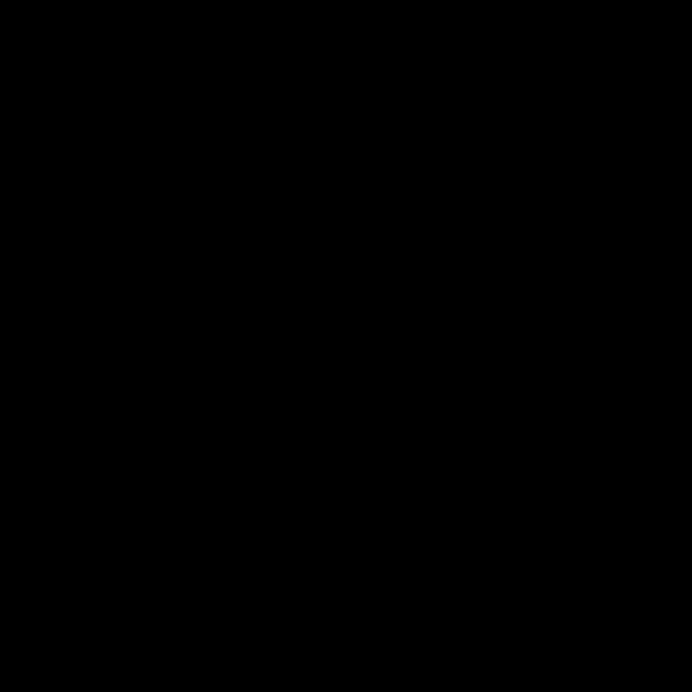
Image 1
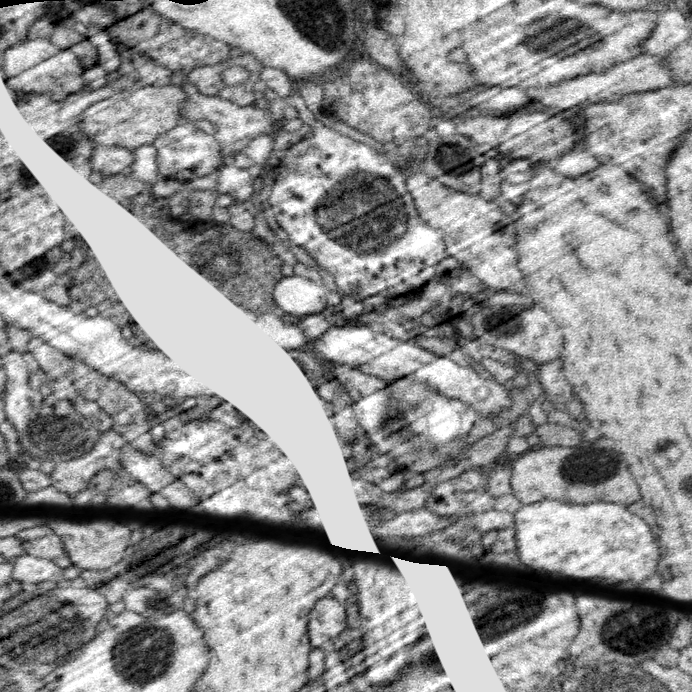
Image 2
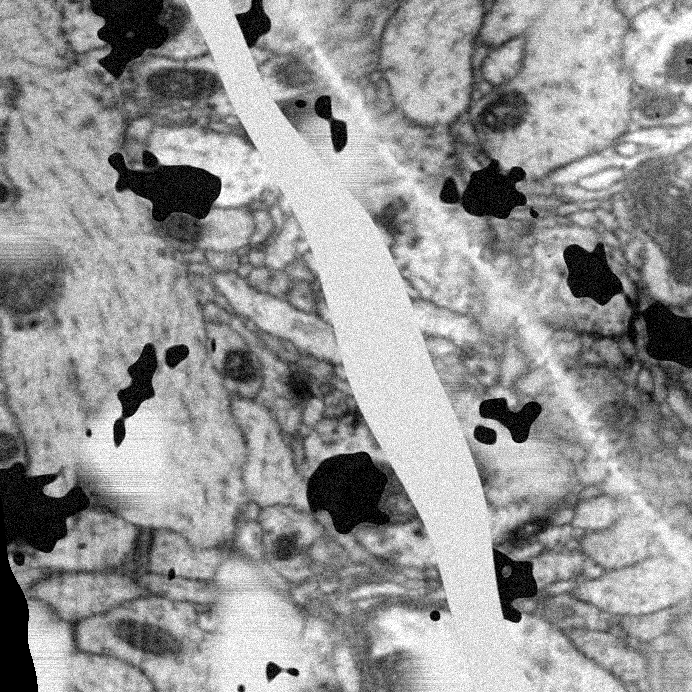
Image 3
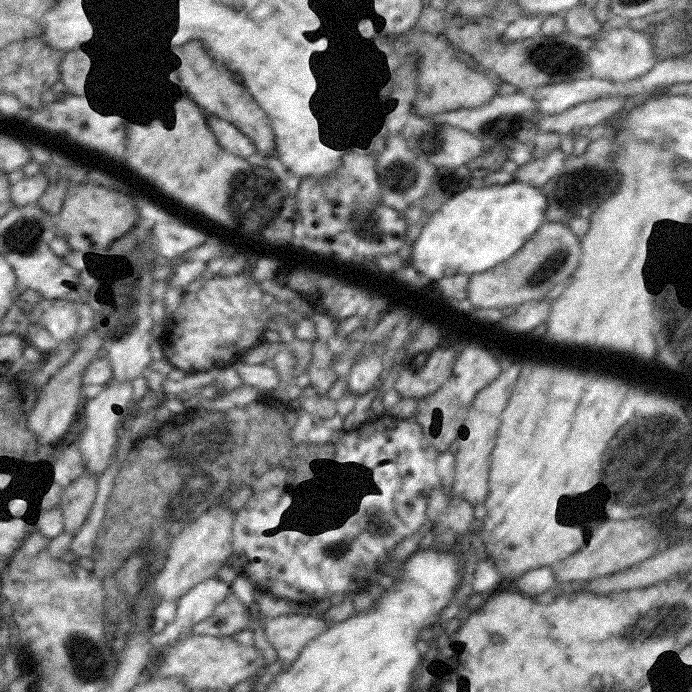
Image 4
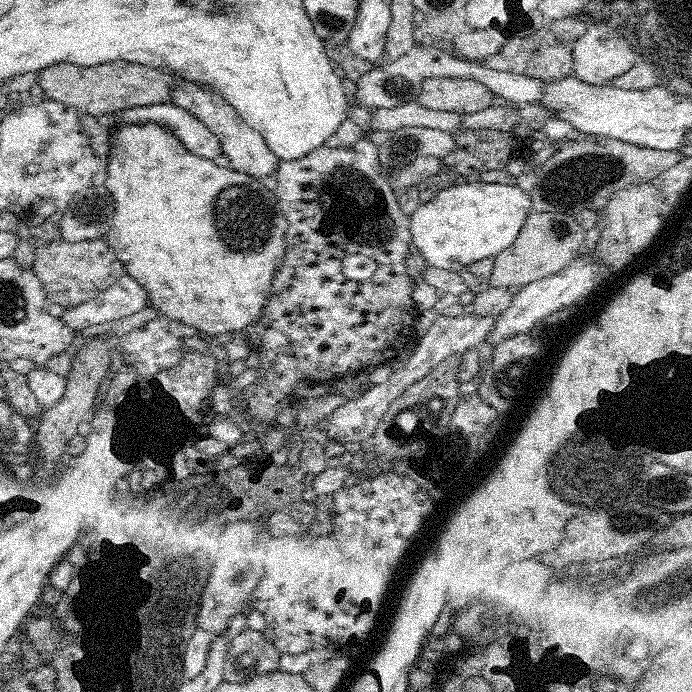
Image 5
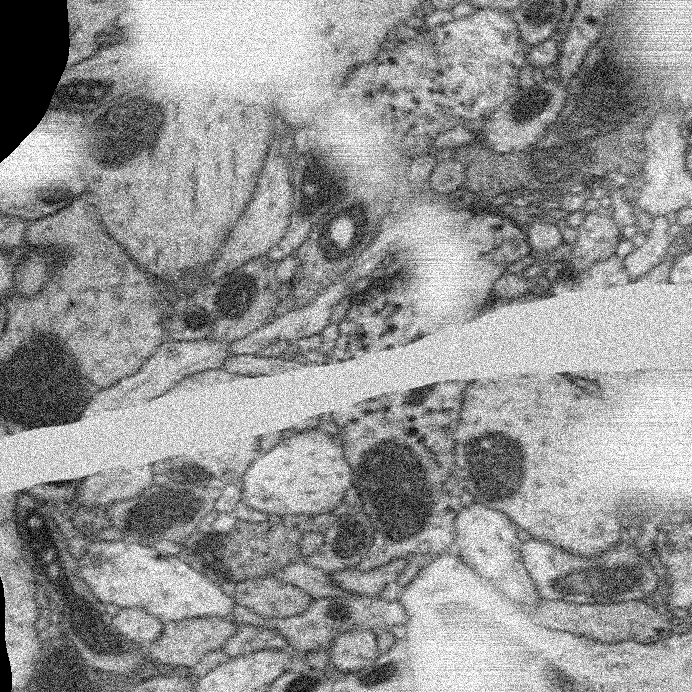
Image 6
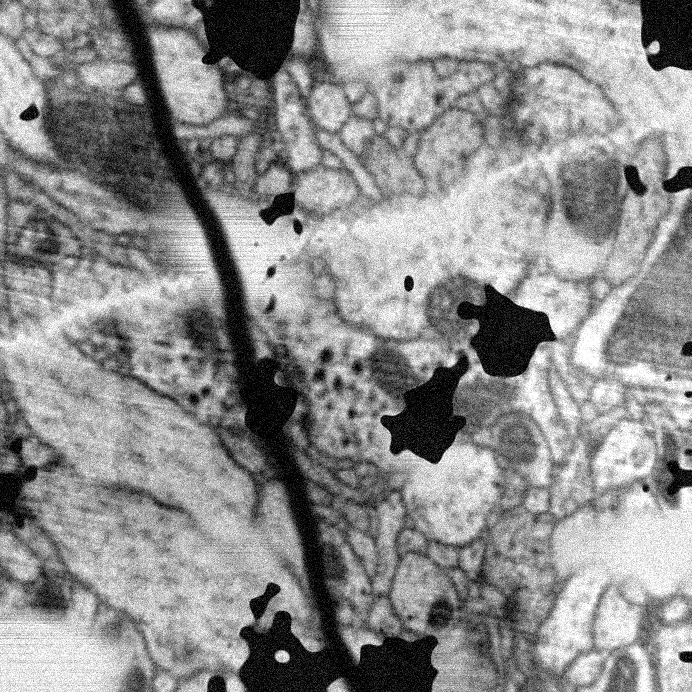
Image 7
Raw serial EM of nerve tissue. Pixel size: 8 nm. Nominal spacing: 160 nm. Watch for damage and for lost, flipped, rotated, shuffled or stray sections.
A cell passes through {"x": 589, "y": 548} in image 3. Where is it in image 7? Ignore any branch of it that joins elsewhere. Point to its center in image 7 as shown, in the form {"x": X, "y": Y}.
{"x": 32, "y": 237}

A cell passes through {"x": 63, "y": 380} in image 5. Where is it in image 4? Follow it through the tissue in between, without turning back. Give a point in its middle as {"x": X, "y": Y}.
{"x": 60, "y": 317}

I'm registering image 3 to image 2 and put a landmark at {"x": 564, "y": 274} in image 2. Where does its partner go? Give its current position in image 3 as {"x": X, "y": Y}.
{"x": 201, "y": 413}

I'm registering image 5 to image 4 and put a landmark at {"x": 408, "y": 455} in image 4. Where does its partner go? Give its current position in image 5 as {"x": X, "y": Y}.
{"x": 406, "y": 499}

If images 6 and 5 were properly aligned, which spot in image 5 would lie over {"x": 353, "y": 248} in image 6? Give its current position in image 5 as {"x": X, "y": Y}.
{"x": 409, "y": 407}

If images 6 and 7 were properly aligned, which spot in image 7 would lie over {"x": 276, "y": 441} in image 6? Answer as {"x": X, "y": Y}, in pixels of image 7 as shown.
{"x": 413, "y": 522}

